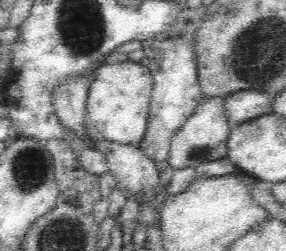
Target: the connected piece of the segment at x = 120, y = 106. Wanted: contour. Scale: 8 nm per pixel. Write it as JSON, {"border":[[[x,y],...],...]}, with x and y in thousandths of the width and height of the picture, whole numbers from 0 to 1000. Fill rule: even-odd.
{"border":[[[441,239],[399,255],[336,259],[318,307],[294,506],[304,562],[322,574],[346,558],[381,558],[423,574],[493,570],[521,494],[521,414],[535,307],[517,267]]]}

